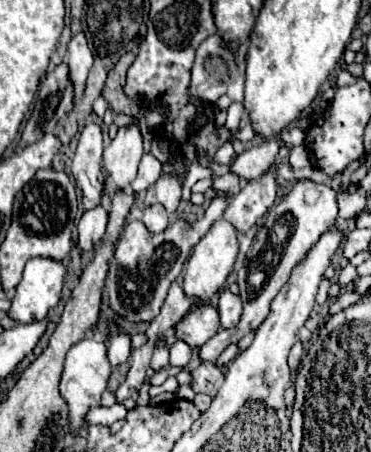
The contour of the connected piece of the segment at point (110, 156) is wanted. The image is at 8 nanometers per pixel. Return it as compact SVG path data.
M137 126L119 128L117 136L103 152L103 194L113 196L117 190L129 190L137 176L137 166L143 156L143 138Z

